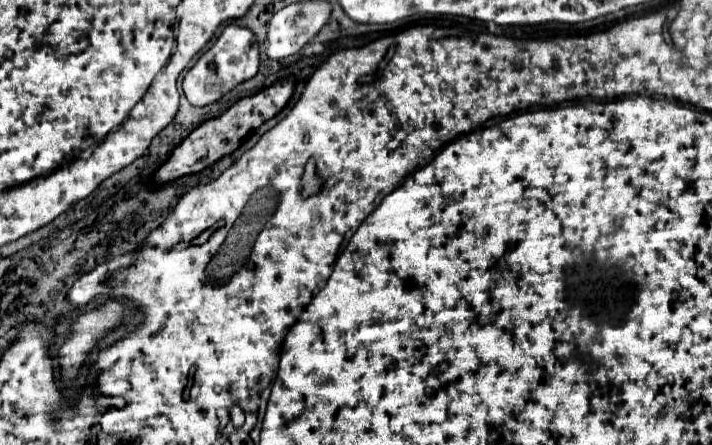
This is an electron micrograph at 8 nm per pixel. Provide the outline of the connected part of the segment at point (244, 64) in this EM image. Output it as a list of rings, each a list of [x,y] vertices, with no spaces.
[[[229,24],[217,38],[217,42],[197,60],[183,80],[183,92],[193,106],[207,106],[233,90],[237,84],[253,78],[259,70],[259,42],[257,36],[245,28]]]

